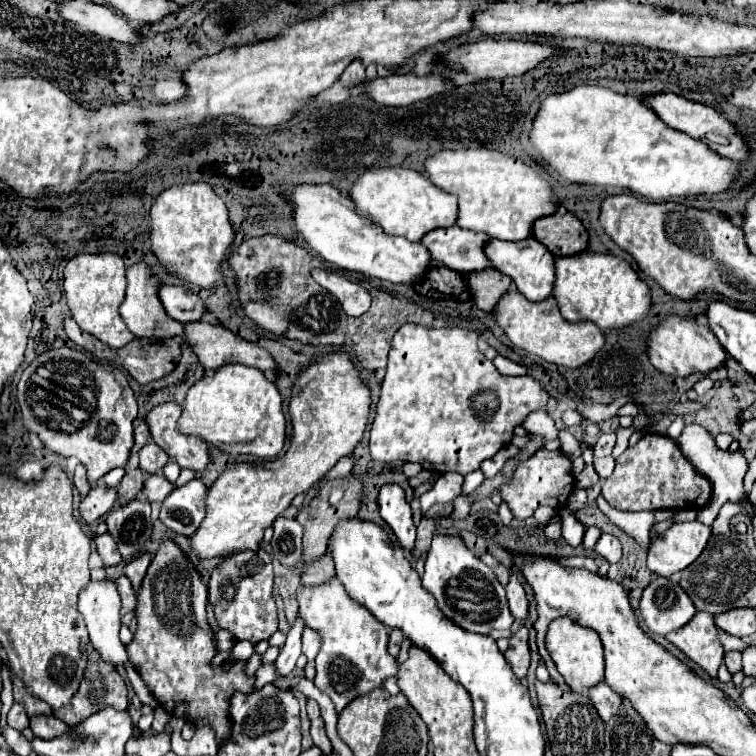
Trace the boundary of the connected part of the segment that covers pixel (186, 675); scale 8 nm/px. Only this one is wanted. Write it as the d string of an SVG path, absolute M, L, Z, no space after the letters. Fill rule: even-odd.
M165 538L139 588L139 604L135 610L137 632L133 642L127 644L127 654L169 714L189 716L195 726L211 724L217 740L223 742L229 736L229 698L235 692L251 692L255 678L243 672L245 662L235 662L231 668L215 668L211 664L217 650L205 608L207 588L199 572L183 550Z

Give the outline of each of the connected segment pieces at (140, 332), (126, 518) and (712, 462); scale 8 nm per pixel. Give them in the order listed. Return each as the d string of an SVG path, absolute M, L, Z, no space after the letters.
M137 262L127 268L127 296L119 308L121 318L137 338L173 338L185 332L185 326L167 316L159 300L159 282L145 262Z
M133 500L125 506L117 506L107 514L105 522L123 560L129 562L143 550L151 536L151 504Z
M697 424L685 426L685 430L681 432L677 444L679 444L683 456L695 466L695 470L697 470L699 474L703 474L703 476L711 482L711 488L713 488L713 492L711 492L711 502L709 502L703 510L697 512L697 520L703 522L705 525L711 526L718 515L719 508L721 508L725 502L729 502L729 500L733 500L733 502L743 500L743 476L745 476L745 472L747 472L747 460L743 458L741 450L735 452L735 454L731 454L731 452L727 452L727 450L719 450L719 448L715 446L713 436L711 436L707 430L703 430L701 426L697 426Z

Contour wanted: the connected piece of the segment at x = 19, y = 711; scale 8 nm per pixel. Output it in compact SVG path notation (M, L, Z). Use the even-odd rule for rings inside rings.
M13 704L13 706L11 706L11 710L9 710L9 714L7 714L7 724L9 724L11 728L19 730L19 732L29 726L29 716L27 716L27 712L25 712L25 708L23 708L21 704Z

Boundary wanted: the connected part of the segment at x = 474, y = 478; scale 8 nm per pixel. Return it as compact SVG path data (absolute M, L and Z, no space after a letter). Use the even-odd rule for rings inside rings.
M475 470L467 476L465 476L465 481L462 488L462 494L469 494L480 486L485 480L485 476L481 470Z

